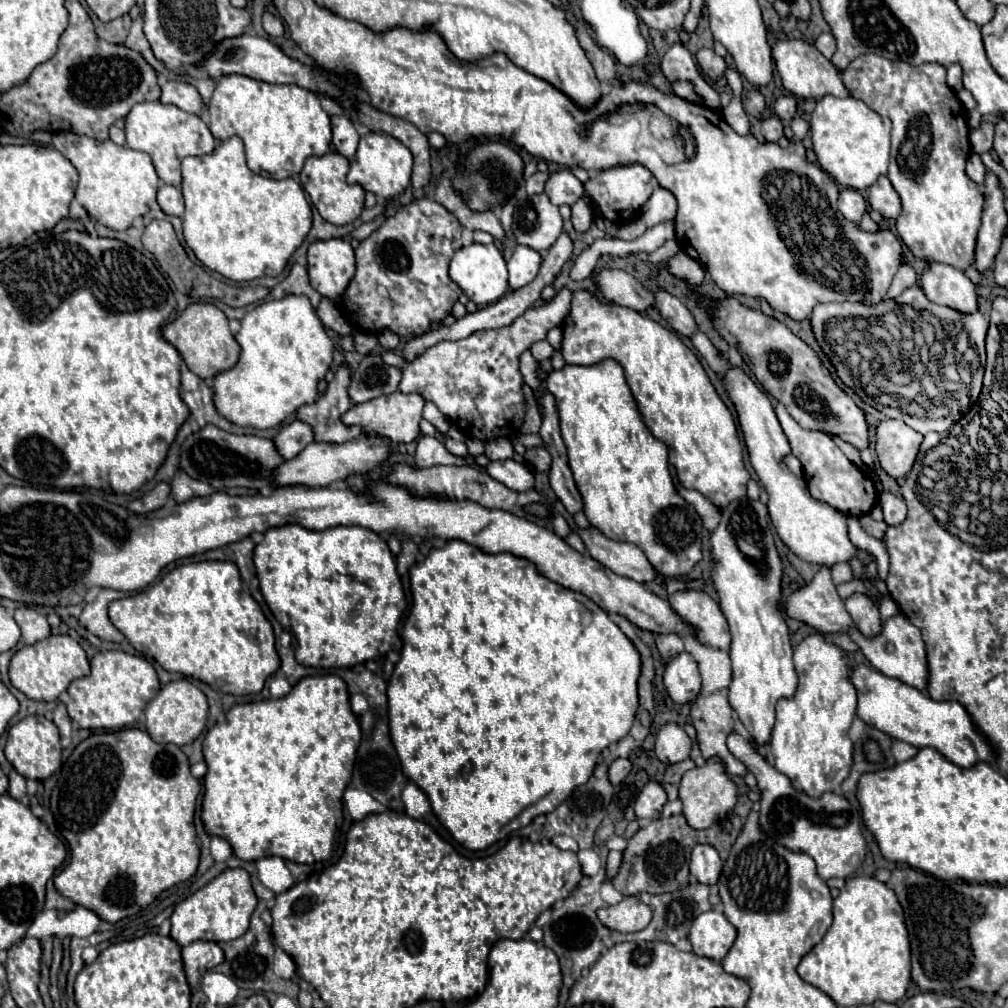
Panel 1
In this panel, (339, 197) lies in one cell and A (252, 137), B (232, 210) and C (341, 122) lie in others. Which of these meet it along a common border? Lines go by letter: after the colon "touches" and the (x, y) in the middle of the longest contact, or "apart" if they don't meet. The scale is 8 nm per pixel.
A: touches (311, 156)
B: touches (305, 193)
C: touches (340, 153)

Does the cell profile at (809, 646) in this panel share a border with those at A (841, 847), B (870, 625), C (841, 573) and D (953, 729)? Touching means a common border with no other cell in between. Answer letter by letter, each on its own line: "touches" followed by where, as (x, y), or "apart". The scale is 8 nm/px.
A: touches (798, 789)
B: apart
C: apart
D: touches (855, 691)

